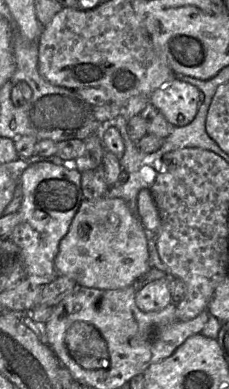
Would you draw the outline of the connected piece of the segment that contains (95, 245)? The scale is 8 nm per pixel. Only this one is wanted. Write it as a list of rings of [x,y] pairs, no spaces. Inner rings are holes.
[[[122,198],[83,200],[67,234],[59,244],[56,271],[76,281],[78,286],[115,290],[131,286],[151,267],[149,234],[137,214]]]

